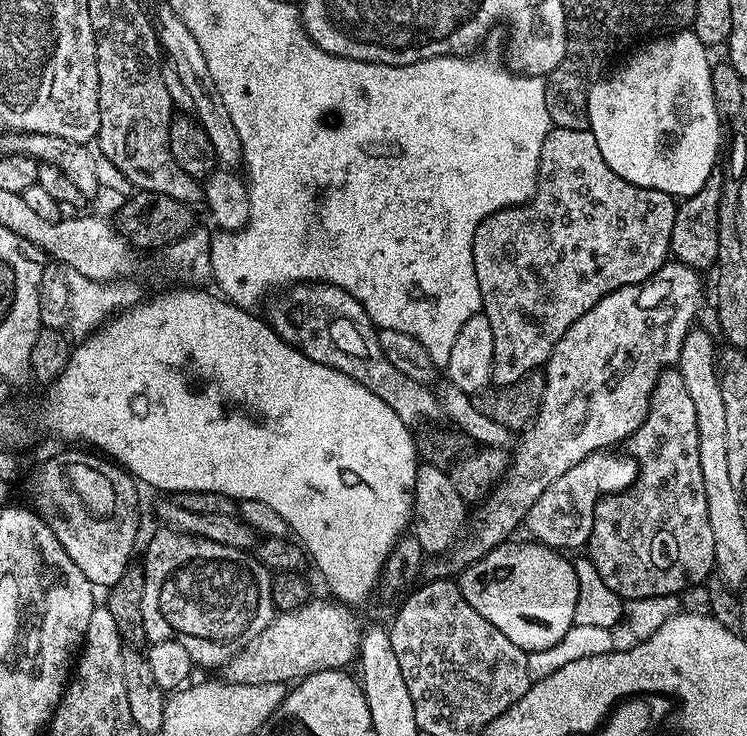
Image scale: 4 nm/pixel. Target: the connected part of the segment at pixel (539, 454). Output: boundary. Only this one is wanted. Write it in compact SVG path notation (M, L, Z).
M665 262L650 279L640 284L622 286L606 294L606 298L586 310L586 314L582 314L582 318L578 318L578 322L574 322L574 326L570 326L570 330L562 334L562 338L558 338L558 346L554 346L543 369L546 390L542 406L535 420L521 435L525 436L521 438L520 445L519 440L515 445L516 453L511 453L504 477L487 499L471 513L470 527L451 553L454 563L460 564L459 566L473 564L492 548L505 543L511 537L508 535L519 524L521 527L525 523L530 506L534 506L534 502L542 498L542 490L546 490L550 482L562 478L562 474L566 474L570 466L578 466L582 458L595 452L615 449L615 444L623 445L628 437L640 429L661 372L666 366L675 365L679 361L682 342L686 342L686 334L697 323L700 299L704 296L700 276L697 269L687 268L685 264Z

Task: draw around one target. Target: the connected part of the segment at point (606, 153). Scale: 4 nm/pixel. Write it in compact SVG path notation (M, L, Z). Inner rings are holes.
M677 30L649 39L636 50L621 68L613 67L592 85L588 131L594 134L594 142L598 142L598 150L602 150L602 158L606 158L606 166L610 166L618 178L626 178L626 182L634 186L662 190L673 198L698 194L717 167L722 152L722 122L710 86L713 61L708 60L709 49L692 31Z

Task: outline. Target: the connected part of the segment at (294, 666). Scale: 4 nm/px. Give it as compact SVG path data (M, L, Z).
M312 598L307 604L298 606L294 610L273 615L266 630L262 630L262 634L258 634L251 642L245 643L244 647L223 665L223 679L229 684L245 684L246 686L262 686L263 684L288 686L315 672L331 668L347 669L348 663L351 660L353 663L360 655L362 624L356 621L356 616L352 613L355 611L349 605L337 602L332 598L327 599L316 600L316 598Z

